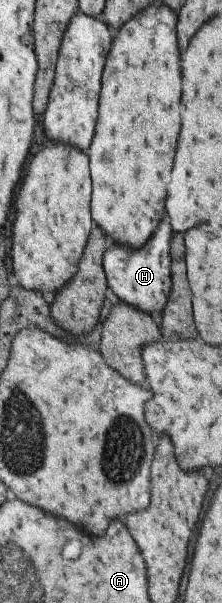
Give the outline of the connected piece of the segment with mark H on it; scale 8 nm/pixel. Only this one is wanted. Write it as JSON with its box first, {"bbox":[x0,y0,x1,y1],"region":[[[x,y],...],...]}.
{"bbox":[102,214,172,319],"region":[[[164,214],[164,220],[156,228],[154,236],[139,249],[125,249],[121,245],[112,246],[108,252],[104,252],[104,258],[102,258],[105,281],[107,287],[112,290],[112,294],[120,303],[142,311],[155,319],[160,317],[171,287],[171,258],[168,246],[170,234],[172,232],[168,226],[168,218]]]}

